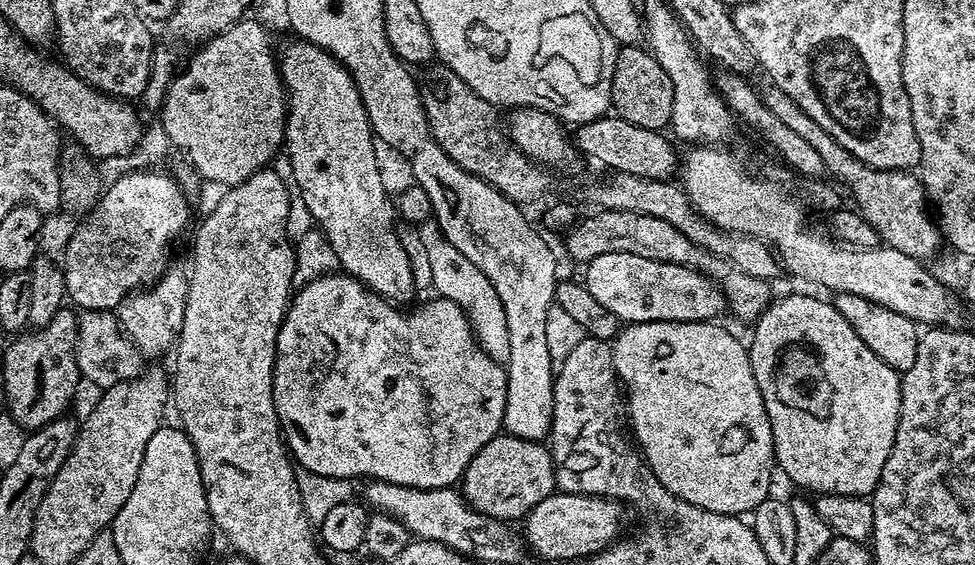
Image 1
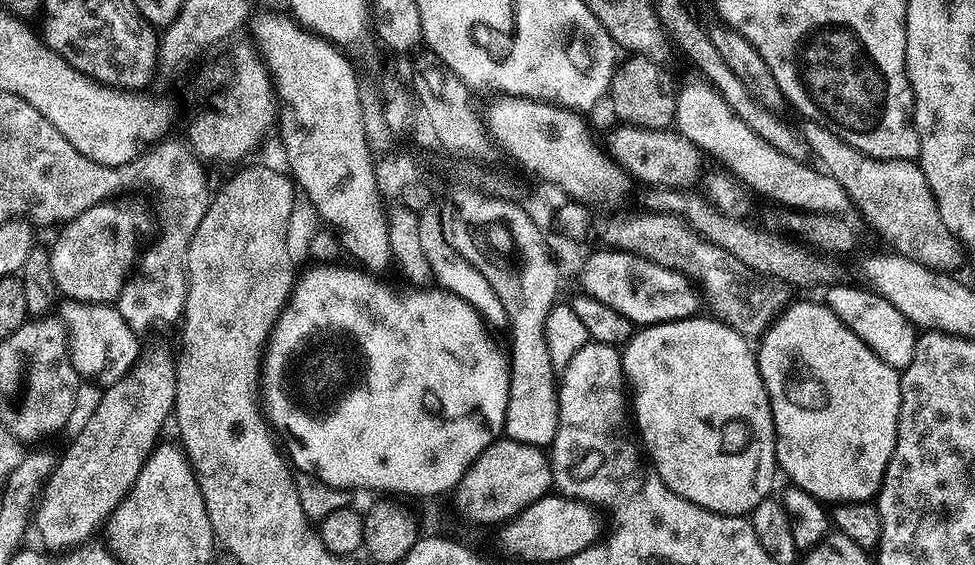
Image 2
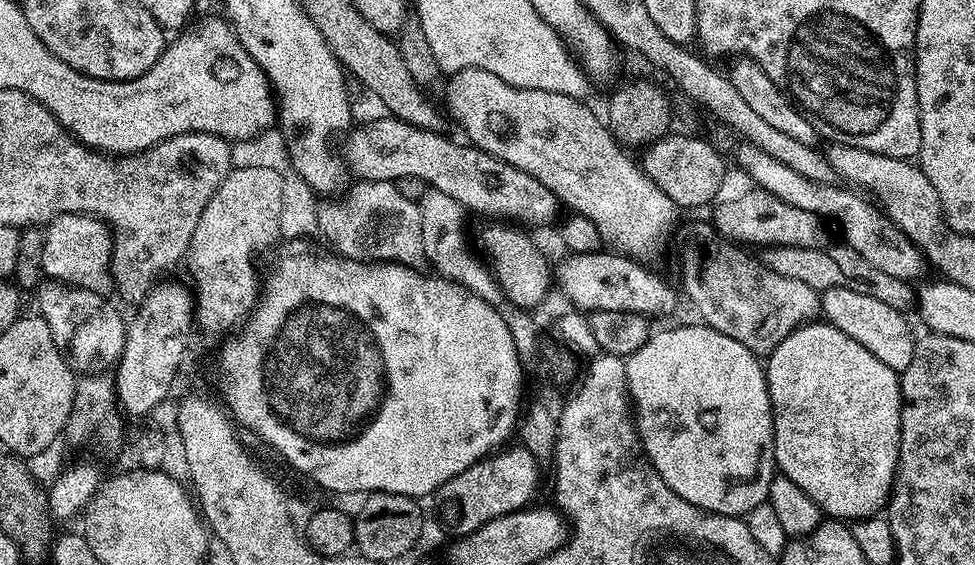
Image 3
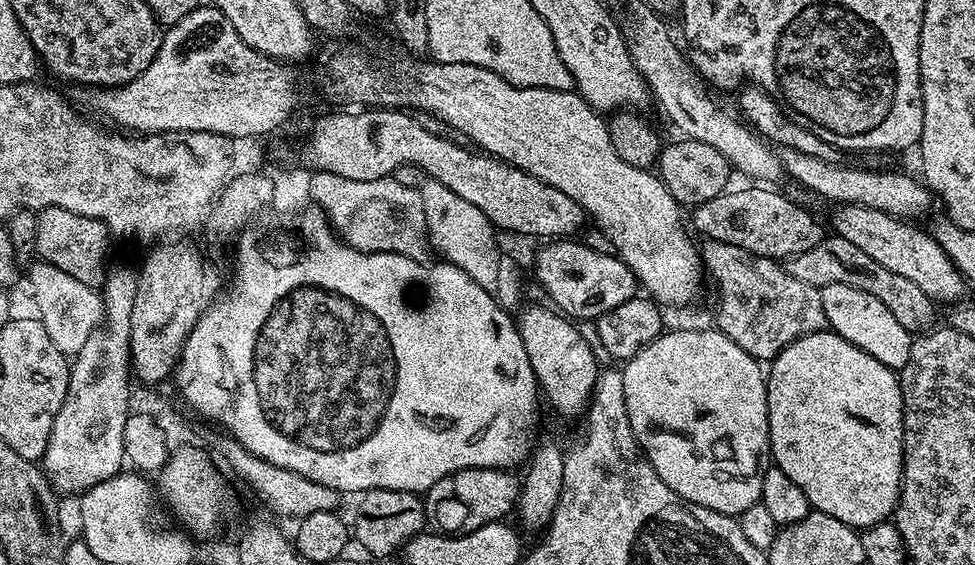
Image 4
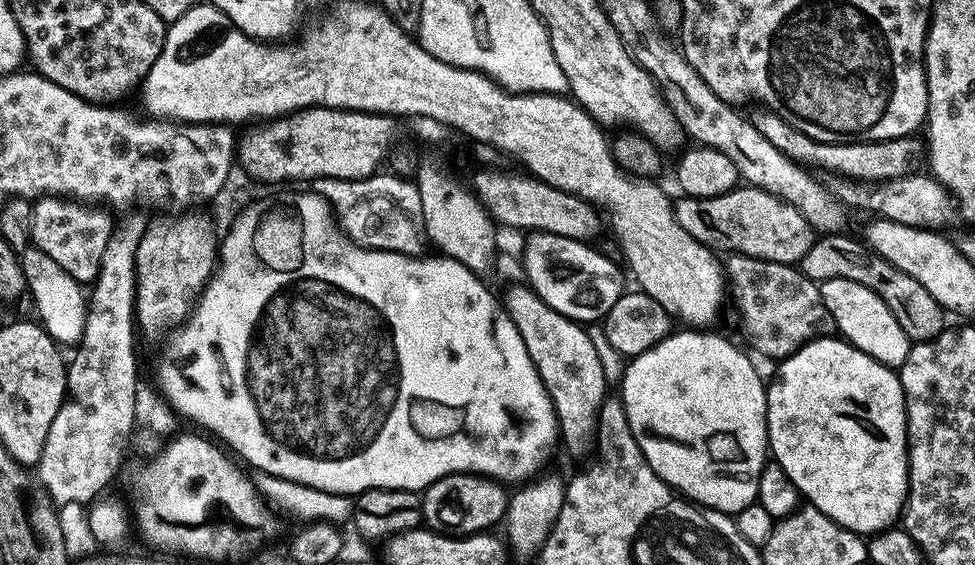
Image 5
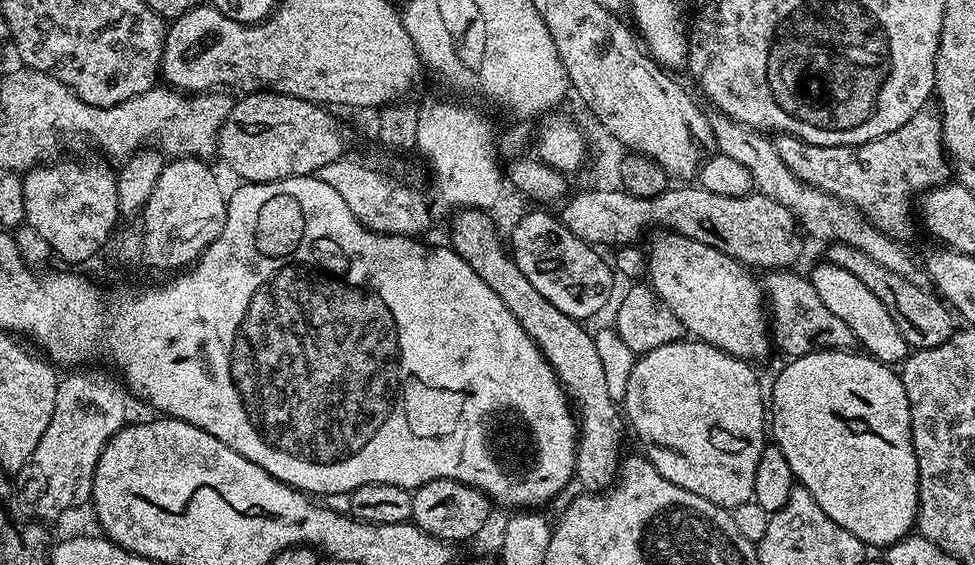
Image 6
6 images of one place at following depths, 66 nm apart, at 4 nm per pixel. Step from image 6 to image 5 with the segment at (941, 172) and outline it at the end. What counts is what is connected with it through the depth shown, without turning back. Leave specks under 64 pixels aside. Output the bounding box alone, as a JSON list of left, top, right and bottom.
[751,114,922,182]

